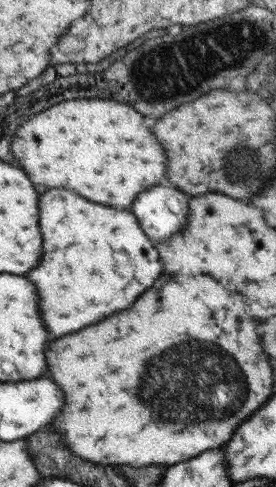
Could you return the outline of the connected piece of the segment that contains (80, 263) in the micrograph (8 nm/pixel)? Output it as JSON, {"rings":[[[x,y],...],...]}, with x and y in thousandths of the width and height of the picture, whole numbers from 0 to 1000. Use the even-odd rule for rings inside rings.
{"rings":[[[192,386],[149,402],[149,480],[163,493],[163,534],[149,534],[98,571],[141,591],[163,665],[199,690],[279,682],[380,657],[380,649],[475,632],[475,624],[591,563],[598,542],[482,435],[322,415],[243,386]]]}

